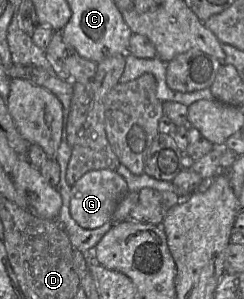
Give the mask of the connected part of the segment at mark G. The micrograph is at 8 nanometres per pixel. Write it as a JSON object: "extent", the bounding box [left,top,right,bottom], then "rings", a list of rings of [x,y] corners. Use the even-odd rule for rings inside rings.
{"extent":[71,171,128,229],"rings":[[[89,171],[71,188],[71,216],[84,229],[101,227],[112,222],[116,207],[128,192],[125,179],[117,172]]]}

